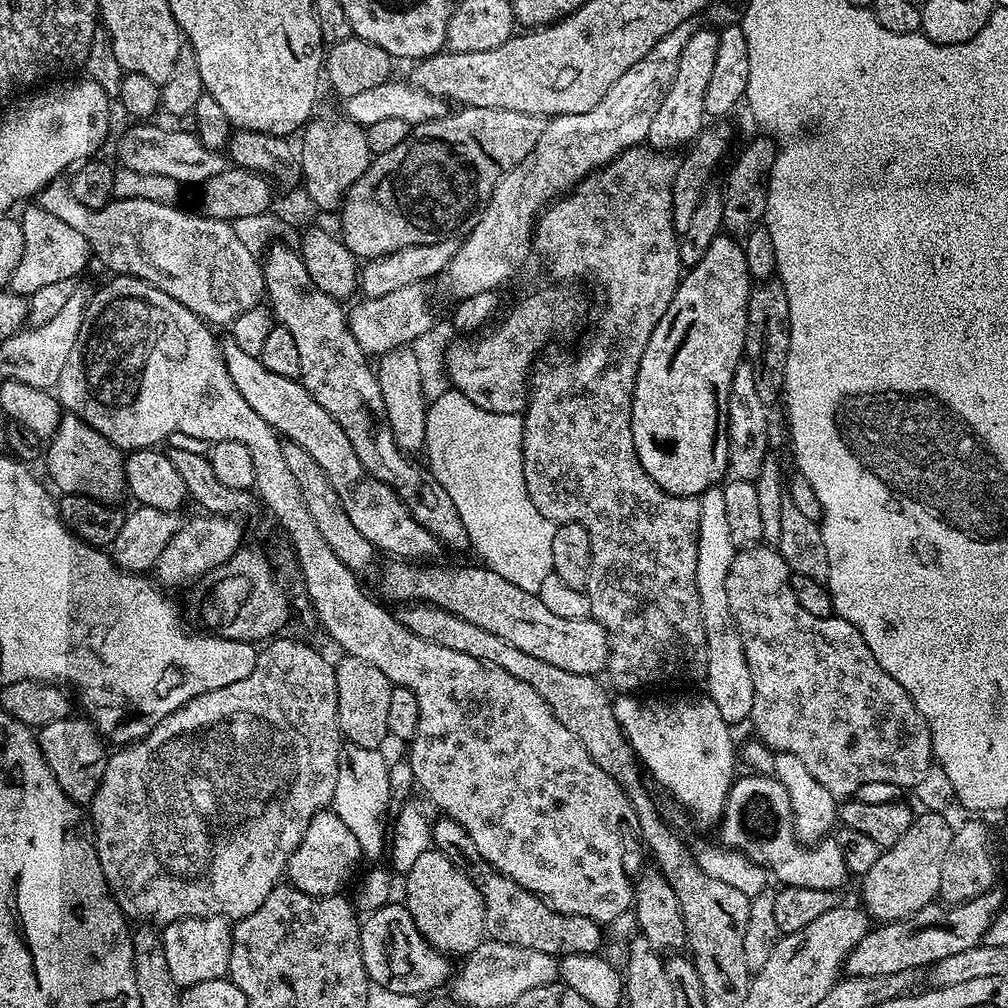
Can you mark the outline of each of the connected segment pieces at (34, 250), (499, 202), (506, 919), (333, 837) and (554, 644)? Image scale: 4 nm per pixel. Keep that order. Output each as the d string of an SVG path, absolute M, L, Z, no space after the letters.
M28 208L19 214L18 221L22 230L22 256L13 270L10 288L19 296L30 297L34 290L42 290L42 286L51 286L54 282L75 281L88 260L93 259L92 248L86 238L82 238L74 226L62 222L62 218L56 218L54 214L48 214L44 208Z
M691 23L670 30L670 34L666 34L666 38L662 38L662 42L658 42L642 62L634 62L634 66L630 66L630 70L626 70L610 90L606 90L606 98L602 98L594 110L549 119L542 138L538 138L538 146L530 150L521 164L501 175L491 198L483 205L475 221L477 224L472 233L463 239L460 251L443 273L442 281L453 292L453 297L463 298L482 294L482 290L495 292L503 289L503 284L523 266L524 259L531 252L533 255L534 229L545 205L571 192L584 177L604 167L616 156L647 141L650 122L654 122L654 114L658 114L658 106L678 70L682 46L690 42L693 31Z
M441 815L439 819L432 824L435 851L454 862L454 866L462 869L474 882L474 886L478 886L484 903L484 930L487 939L506 942L510 946L522 946L526 950L542 950L542 954L557 958L601 951L601 925L594 923L589 916L556 912L539 896L490 867L482 854L478 854L474 842L470 842L470 834L466 834L466 830L458 826L458 822L445 815Z
M325 810L311 820L300 847L288 860L286 876L293 887L311 896L337 895L344 890L363 858L358 839L352 831L332 810Z
M395 558L387 562L380 572L379 595L385 601L393 600L399 606L413 602L432 604L458 618L466 618L466 622L474 622L474 626L482 626L482 630L490 630L490 634L498 634L498 638L510 642L510 646L518 646L518 650L533 658L570 670L570 674L599 677L607 669L608 635L597 620L558 618L542 606L537 593L506 582L502 574L489 572L484 566L452 569L436 564L440 562L423 564Z

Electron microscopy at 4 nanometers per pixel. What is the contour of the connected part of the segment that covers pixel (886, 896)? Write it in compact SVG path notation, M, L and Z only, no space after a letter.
M921 811L913 817L906 834L902 834L894 846L881 851L878 861L874 862L860 882L861 903L871 919L881 923L904 920L937 899L942 862L945 861L954 831L953 824L945 818L941 812Z

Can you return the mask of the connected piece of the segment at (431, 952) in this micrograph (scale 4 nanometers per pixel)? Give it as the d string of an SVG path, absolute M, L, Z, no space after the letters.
M389 902L363 917L360 926L360 953L369 981L378 986L386 986L386 990L394 990L394 994L410 994L420 998L423 997L423 992L434 991L450 976L449 957L428 943L403 903Z

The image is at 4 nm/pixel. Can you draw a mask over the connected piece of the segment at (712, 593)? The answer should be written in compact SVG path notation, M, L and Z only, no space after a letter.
M723 487L707 488L701 492L700 517L698 518L698 602L702 606L702 626L706 630L708 651L708 675L706 696L718 706L728 725L749 719L754 702L754 682L750 678L750 666L746 666L746 654L742 650L740 631L732 622L730 598L726 598L726 578L737 554L737 545L732 543L729 523L726 522Z

